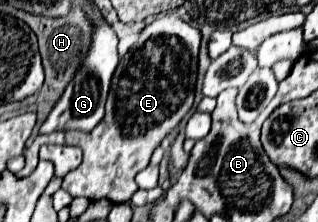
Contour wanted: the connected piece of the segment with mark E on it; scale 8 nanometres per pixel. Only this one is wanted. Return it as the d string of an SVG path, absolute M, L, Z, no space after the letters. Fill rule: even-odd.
M160 16L140 32L140 38L120 60L106 100L106 114L92 132L62 130L46 136L36 136L24 150L26 166L16 172L18 178L32 174L38 165L42 144L70 144L84 152L82 164L68 172L62 188L74 198L84 196L88 200L110 200L114 204L128 202L138 190L134 176L148 166L154 148L178 126L182 116L192 108L196 66L198 66L200 32L174 16ZM138 72L138 78L136 78Z

